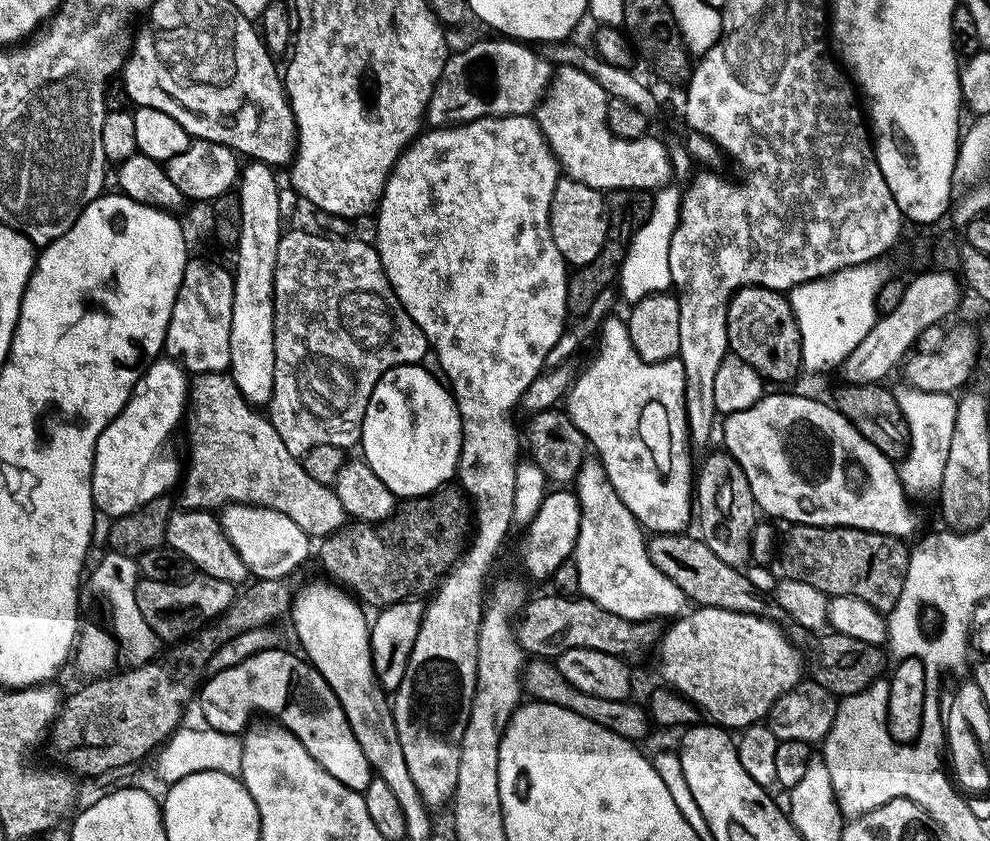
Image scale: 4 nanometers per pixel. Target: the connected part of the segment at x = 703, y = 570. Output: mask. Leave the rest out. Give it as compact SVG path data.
M658 532L647 537L649 560L682 590L685 601L702 608L717 608L718 610L734 610L742 614L754 614L755 616L765 616L768 620L777 622L783 621L785 615L783 610L778 607L765 593L758 591L754 586L750 586L747 575L741 569L734 566L726 566L710 546L700 539L699 535L688 536L684 532Z

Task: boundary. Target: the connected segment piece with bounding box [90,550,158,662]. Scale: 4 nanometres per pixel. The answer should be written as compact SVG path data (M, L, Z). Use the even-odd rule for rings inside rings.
M111 550L105 551L105 553L105 556L93 568L91 565L92 592L104 599L104 604L108 607L108 616L112 619L113 629L111 628L111 631L122 652L122 647L124 647L125 654L132 659L129 661L147 662L157 655L158 637L150 630L146 618L142 618L142 610L138 610L136 581L141 579L141 575L140 571L136 569L136 560L126 554L118 554Z

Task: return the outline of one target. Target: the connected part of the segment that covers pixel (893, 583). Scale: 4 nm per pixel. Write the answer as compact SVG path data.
M794 524L787 530L778 544L779 571L787 579L810 582L814 590L822 590L829 598L850 595L862 599L883 614L898 602L910 549L901 537L861 528L823 528L813 524Z

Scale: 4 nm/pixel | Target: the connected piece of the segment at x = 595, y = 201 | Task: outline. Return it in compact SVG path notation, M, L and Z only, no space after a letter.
M557 180L548 221L554 246L558 246L565 264L579 266L594 262L594 258L598 258L598 250L602 250L602 246L610 238L608 219L610 216L606 211L606 196L601 189L591 188L577 180Z

